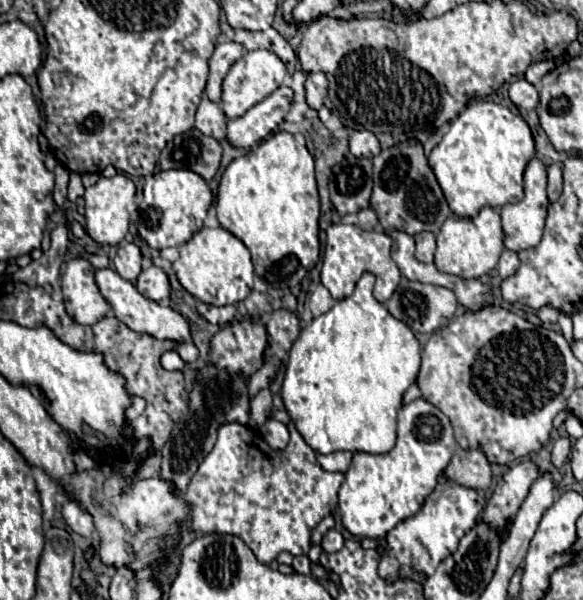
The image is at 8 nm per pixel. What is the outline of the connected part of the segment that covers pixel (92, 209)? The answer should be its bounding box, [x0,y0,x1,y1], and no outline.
[84,173,136,245]

